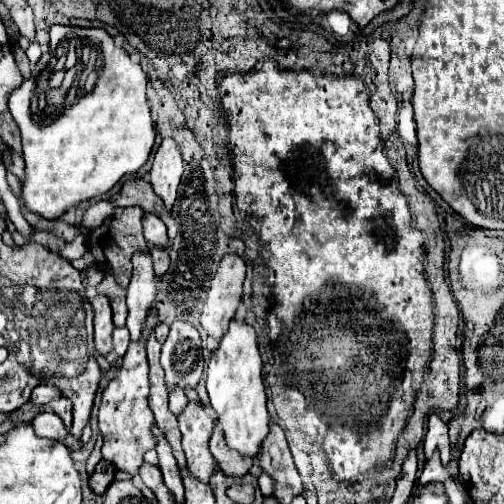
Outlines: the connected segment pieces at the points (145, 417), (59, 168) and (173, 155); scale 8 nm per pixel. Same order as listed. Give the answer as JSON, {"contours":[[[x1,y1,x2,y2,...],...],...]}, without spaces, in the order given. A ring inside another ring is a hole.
{"contours":[[[149,308,147,318,143,322,141,338,129,344,127,354,123,356,121,368,117,376,107,384,103,390,101,406,99,406,99,430,105,438,103,442,103,458,113,462,117,470,125,470,129,474,137,474,139,466,143,464,143,454,149,448,155,448,157,438,153,436,153,412,147,406,147,394,149,394,149,364,145,356,147,338,153,332,157,324,157,308]],[[51,26,49,38,49,50,33,66,31,78,11,92,9,110,23,138,25,182,21,200,27,210,47,220,57,220,65,210,107,194,123,176,135,174,149,160,157,132,147,104,147,74,139,64,131,62,123,48,113,44,113,38,103,28],[93,60,101,60,95,88]],[[163,138,151,166,151,186,157,196,163,198,165,206,171,208,177,196,177,188,183,174,183,158,173,138]]]}

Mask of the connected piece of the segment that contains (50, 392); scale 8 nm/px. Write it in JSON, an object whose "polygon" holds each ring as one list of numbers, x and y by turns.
{"polygon":[[37,386,31,392,31,402,35,402,37,406,45,406,51,400,59,400,59,398,61,398,61,392,55,386]]}

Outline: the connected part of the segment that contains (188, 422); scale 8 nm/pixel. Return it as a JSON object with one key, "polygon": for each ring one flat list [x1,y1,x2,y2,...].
{"polygon":[[189,400,181,410,179,430,183,434,183,452,187,458,187,472,203,484,209,484,217,462,209,452,209,438,215,428,215,420,197,400]]}

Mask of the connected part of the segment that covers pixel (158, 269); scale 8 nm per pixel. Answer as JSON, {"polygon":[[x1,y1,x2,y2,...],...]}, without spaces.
{"polygon":[[151,248,151,256,153,256,153,266,155,266,155,274,161,276,169,270,169,250,167,248]]}

